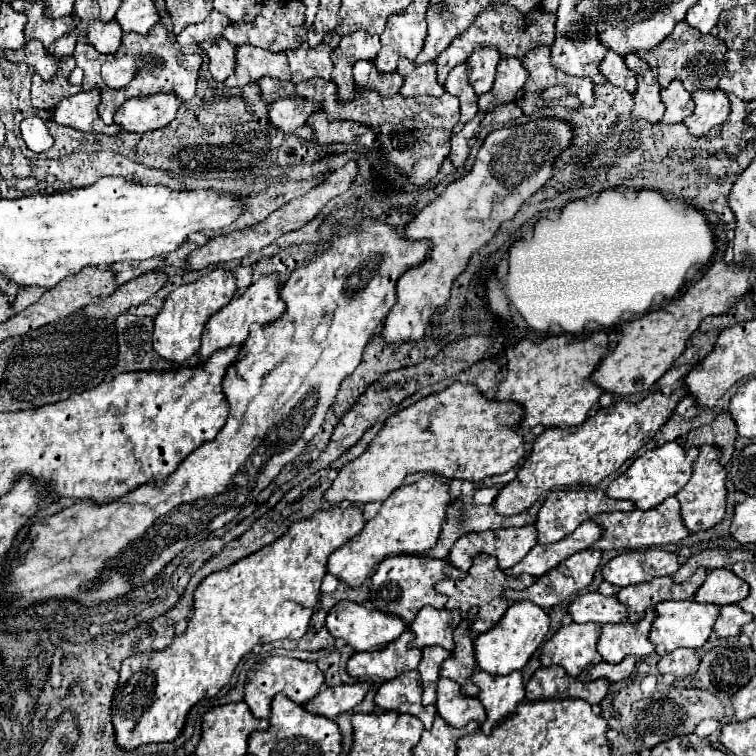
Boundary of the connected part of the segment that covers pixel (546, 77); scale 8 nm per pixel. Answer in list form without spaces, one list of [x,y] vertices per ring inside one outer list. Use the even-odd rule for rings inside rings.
[[[535,48],[531,52],[527,52],[527,56],[521,60],[523,68],[527,68],[529,78],[525,82],[525,92],[533,92],[533,94],[541,94],[543,90],[551,88],[551,86],[565,86],[565,88],[573,88],[575,84],[579,84],[577,88],[587,88],[587,82],[593,84],[587,78],[575,78],[575,76],[567,76],[561,70],[553,68],[549,62],[549,50],[547,48]]]

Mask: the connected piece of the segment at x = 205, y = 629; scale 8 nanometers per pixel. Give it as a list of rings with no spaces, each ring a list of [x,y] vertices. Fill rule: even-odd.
[[[327,508],[315,512],[311,518],[301,520],[289,528],[285,536],[259,552],[235,562],[233,566],[209,574],[195,590],[195,614],[187,624],[185,634],[175,636],[173,644],[161,652],[143,652],[123,660],[119,684],[111,704],[111,724],[115,728],[115,744],[131,752],[145,744],[173,742],[181,736],[189,710],[203,698],[215,696],[229,684],[235,666],[257,644],[267,644],[279,638],[299,640],[305,636],[309,618],[319,602],[319,586],[327,574],[327,558],[333,550],[349,542],[363,530],[363,512],[351,508]]]

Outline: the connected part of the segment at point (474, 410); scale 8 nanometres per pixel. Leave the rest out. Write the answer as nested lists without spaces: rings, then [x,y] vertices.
[[[455,382],[449,388],[445,388],[443,392],[421,398],[413,406],[387,418],[385,426],[373,438],[367,452],[363,452],[363,456],[359,456],[351,462],[347,462],[339,470],[337,478],[333,480],[331,488],[323,494],[323,498],[331,504],[349,500],[351,504],[357,504],[357,506],[363,506],[367,502],[383,502],[395,488],[399,488],[403,484],[403,478],[413,472],[437,472],[445,478],[461,478],[461,480],[469,480],[469,482],[481,482],[487,476],[503,474],[503,472],[515,468],[521,462],[521,458],[525,456],[523,436],[517,432],[521,416],[523,416],[523,410],[519,408],[519,404],[487,400],[481,396],[477,386]]]

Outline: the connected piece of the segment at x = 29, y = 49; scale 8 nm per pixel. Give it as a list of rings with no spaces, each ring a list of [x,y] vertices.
[[[39,40],[27,42],[21,50],[3,52],[3,56],[5,56],[9,62],[15,62],[15,64],[27,64],[27,66],[33,68],[43,80],[53,80],[53,78],[55,78],[55,72],[59,70],[59,64],[55,62],[55,58],[43,48],[43,44],[39,44]]]

